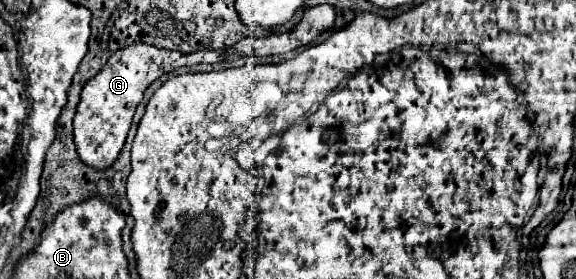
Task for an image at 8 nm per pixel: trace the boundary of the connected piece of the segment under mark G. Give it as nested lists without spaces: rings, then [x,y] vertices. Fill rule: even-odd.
[[[132,44],[122,48],[120,52],[114,52],[108,58],[108,62],[102,66],[102,70],[92,80],[86,82],[80,94],[78,110],[74,116],[74,142],[80,158],[96,170],[104,170],[112,166],[112,162],[118,158],[126,142],[134,110],[140,104],[144,90],[164,72],[174,72],[182,66],[200,64],[206,60],[204,56],[206,56],[204,52],[182,54],[176,50],[154,48],[148,44]]]

